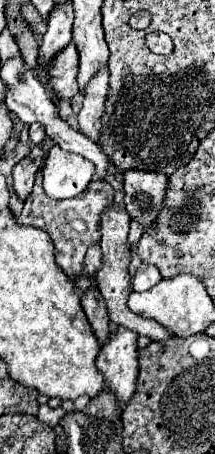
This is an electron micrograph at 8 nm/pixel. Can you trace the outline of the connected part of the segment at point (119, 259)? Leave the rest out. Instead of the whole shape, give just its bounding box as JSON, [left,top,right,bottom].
[95,206,173,342]

